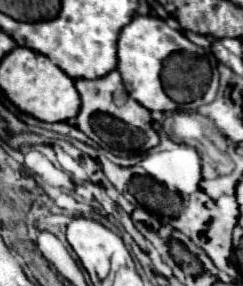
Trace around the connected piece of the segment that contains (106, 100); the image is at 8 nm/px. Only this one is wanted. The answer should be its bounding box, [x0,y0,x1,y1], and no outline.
[74,71,152,131]

